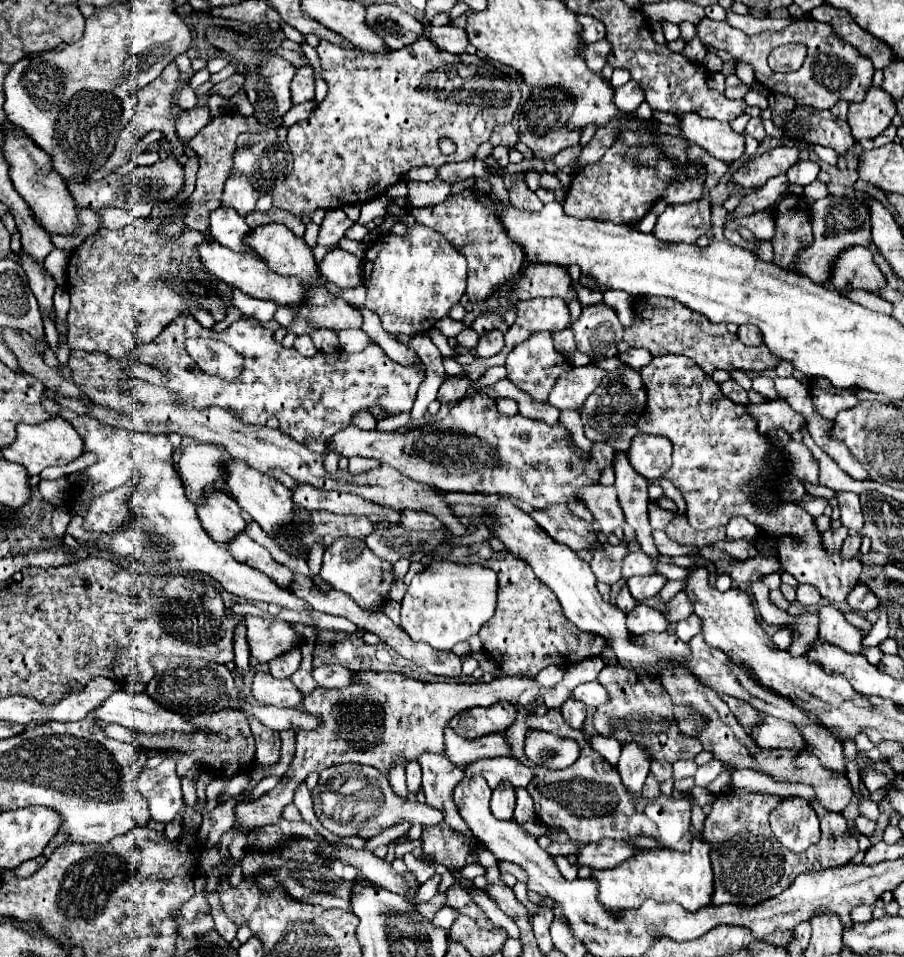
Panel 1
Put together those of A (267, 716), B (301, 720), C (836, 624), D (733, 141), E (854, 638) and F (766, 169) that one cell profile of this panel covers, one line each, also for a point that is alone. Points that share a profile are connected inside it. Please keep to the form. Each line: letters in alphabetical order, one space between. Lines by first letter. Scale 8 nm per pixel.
A B
C E
D
F

